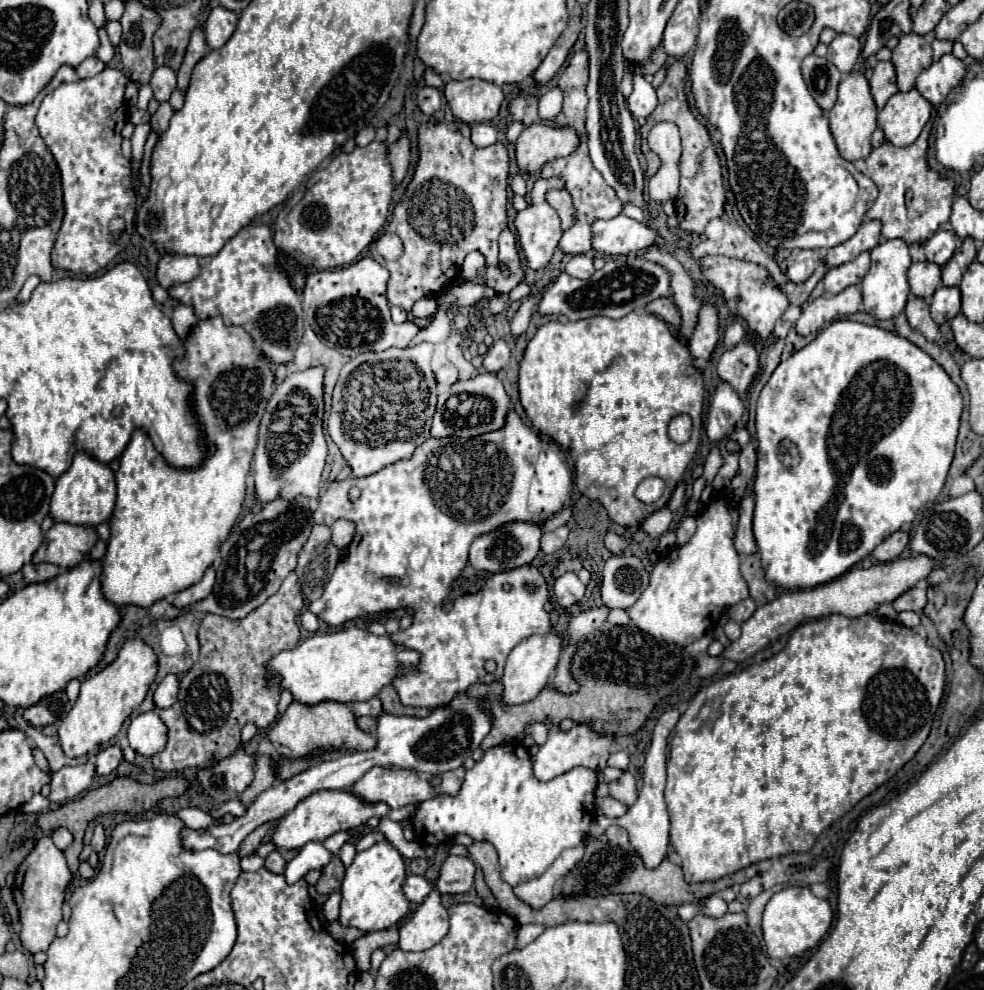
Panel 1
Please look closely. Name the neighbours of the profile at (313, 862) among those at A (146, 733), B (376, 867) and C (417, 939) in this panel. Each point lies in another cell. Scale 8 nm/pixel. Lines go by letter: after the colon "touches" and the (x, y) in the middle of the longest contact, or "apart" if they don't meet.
A: apart
B: apart
C: apart

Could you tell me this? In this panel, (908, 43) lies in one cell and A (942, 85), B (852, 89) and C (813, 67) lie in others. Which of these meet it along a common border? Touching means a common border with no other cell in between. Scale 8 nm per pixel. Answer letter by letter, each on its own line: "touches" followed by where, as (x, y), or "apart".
A: touches (920, 73)
B: apart
C: apart

